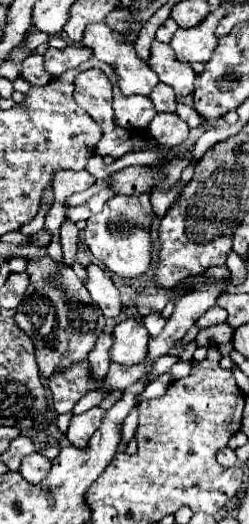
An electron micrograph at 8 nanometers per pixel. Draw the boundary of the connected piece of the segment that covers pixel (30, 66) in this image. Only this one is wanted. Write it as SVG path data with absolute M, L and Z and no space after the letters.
M31 54L31 56L23 62L21 74L25 76L25 80L27 80L31 86L43 86L43 84L55 80L55 76L51 76L47 70L43 70L43 56L39 56L39 54Z

